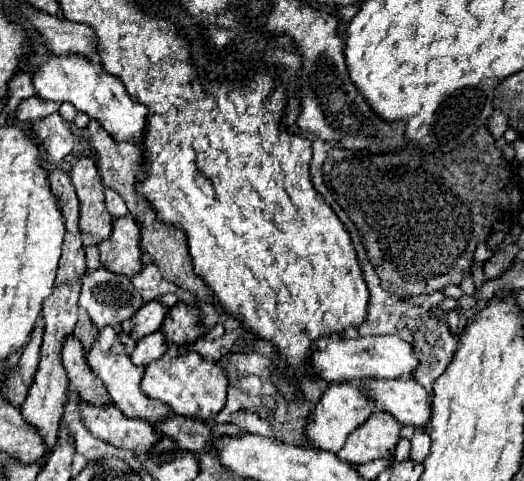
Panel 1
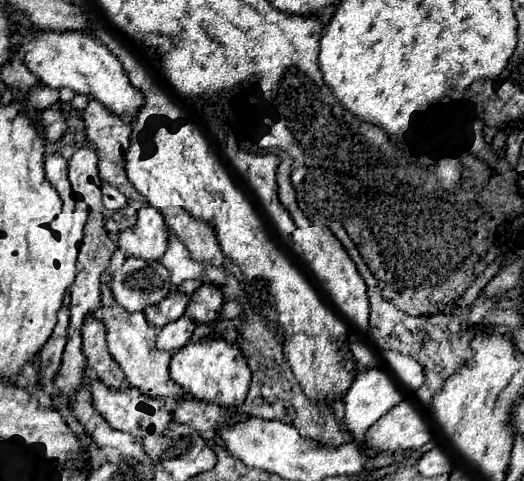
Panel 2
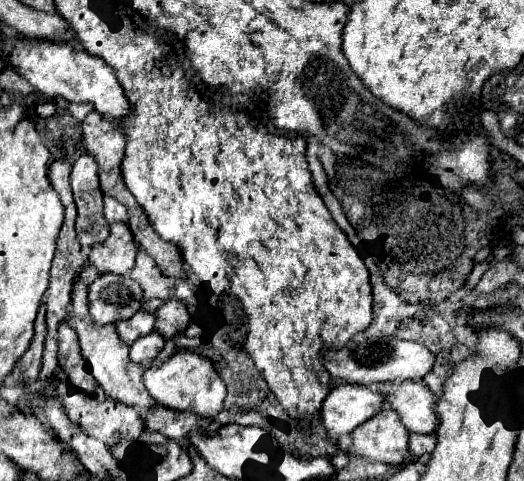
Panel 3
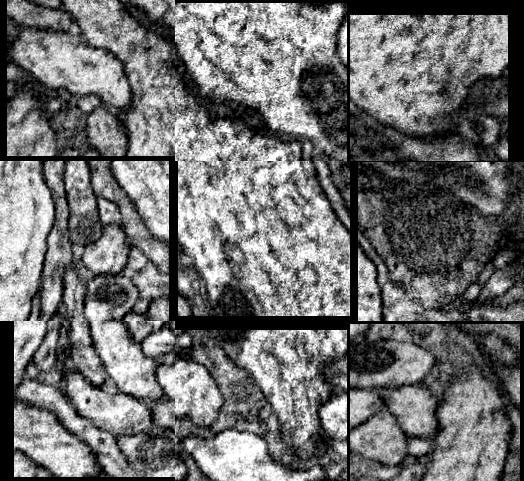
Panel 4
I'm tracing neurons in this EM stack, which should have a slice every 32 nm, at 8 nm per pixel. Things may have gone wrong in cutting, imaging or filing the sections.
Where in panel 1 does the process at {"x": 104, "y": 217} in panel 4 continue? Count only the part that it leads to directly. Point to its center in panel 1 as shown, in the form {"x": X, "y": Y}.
{"x": 115, "y": 204}

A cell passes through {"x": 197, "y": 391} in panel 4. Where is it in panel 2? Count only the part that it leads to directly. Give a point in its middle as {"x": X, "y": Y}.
{"x": 213, "y": 370}

